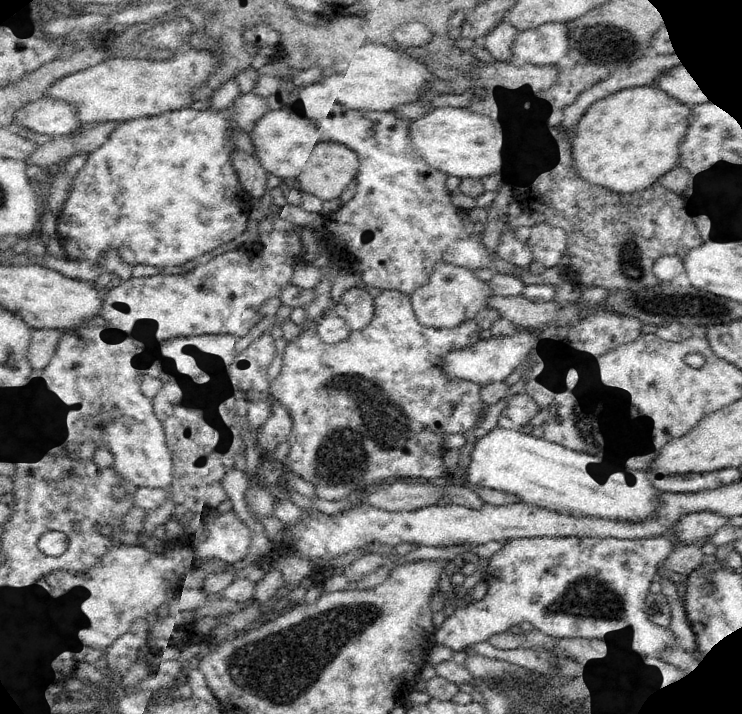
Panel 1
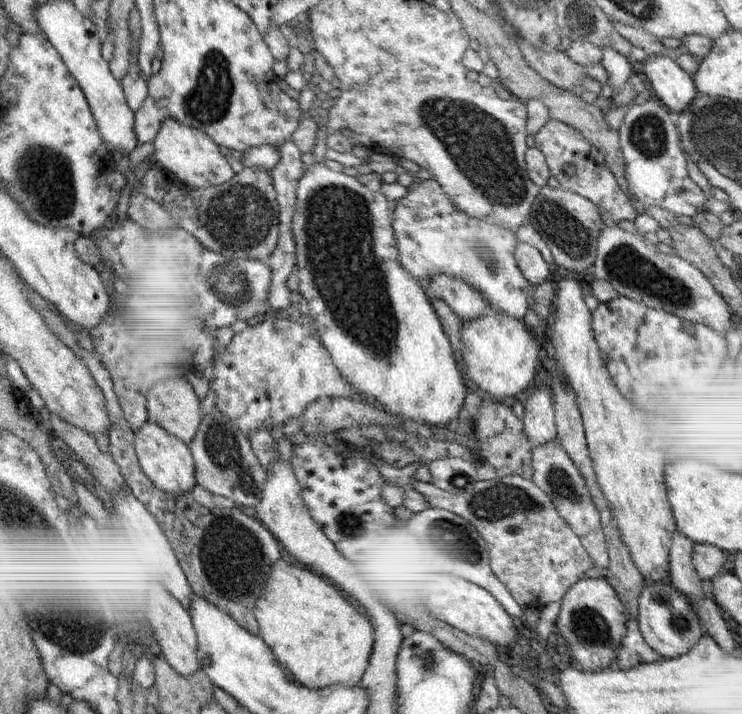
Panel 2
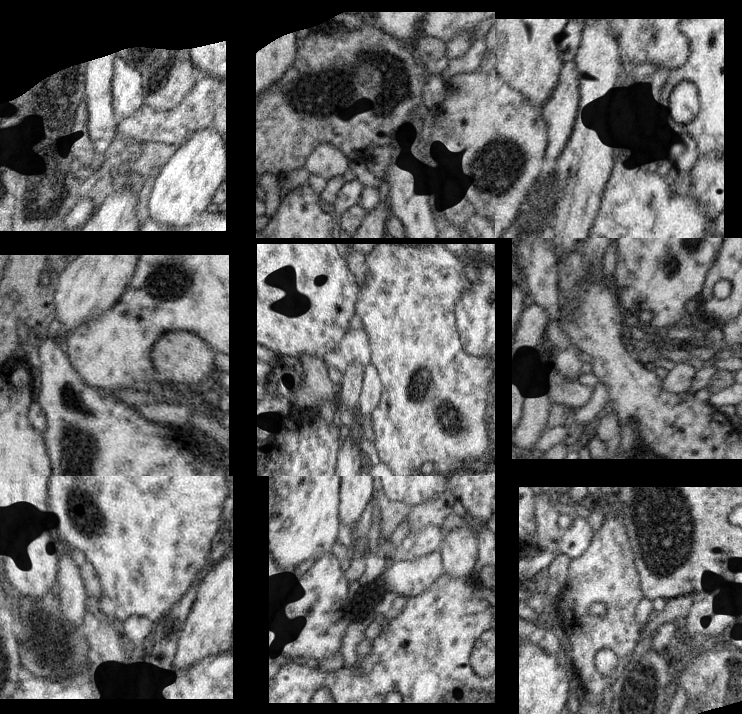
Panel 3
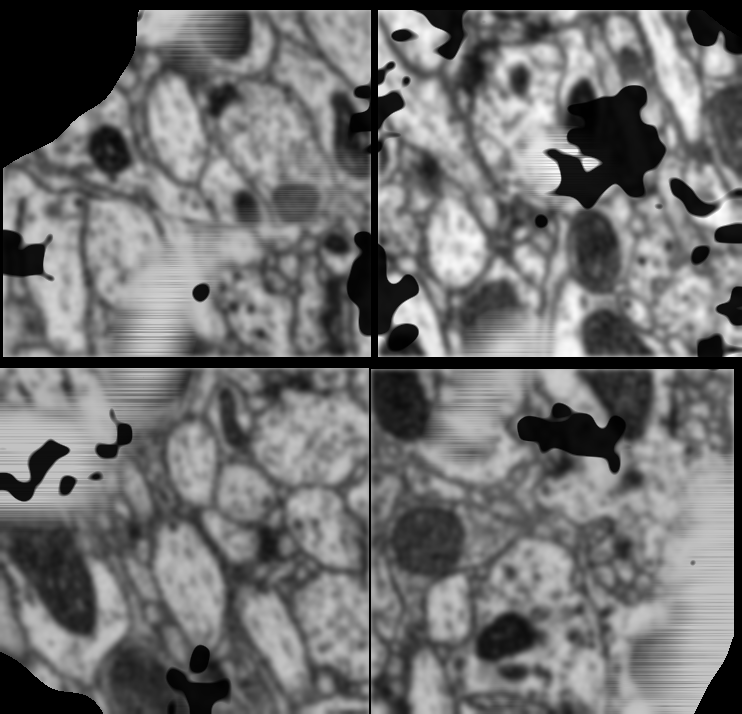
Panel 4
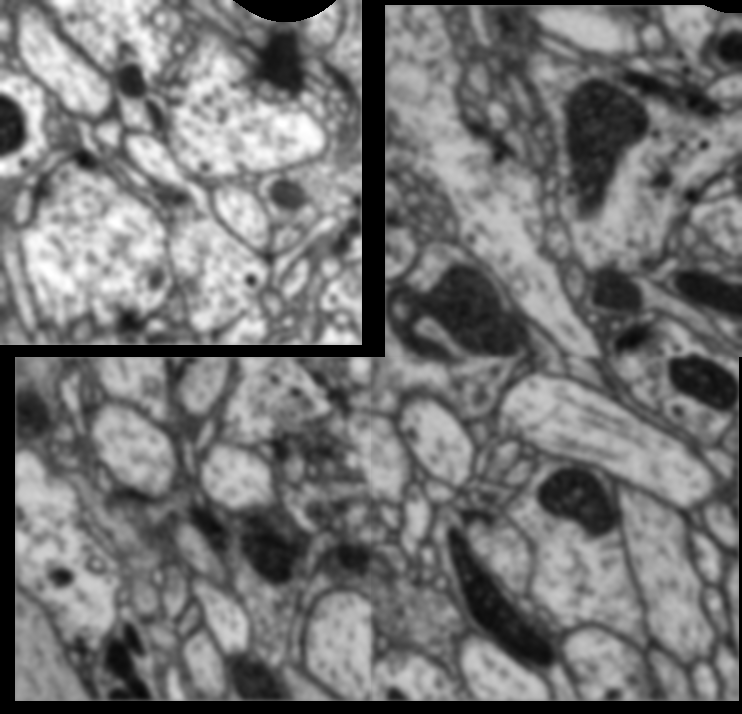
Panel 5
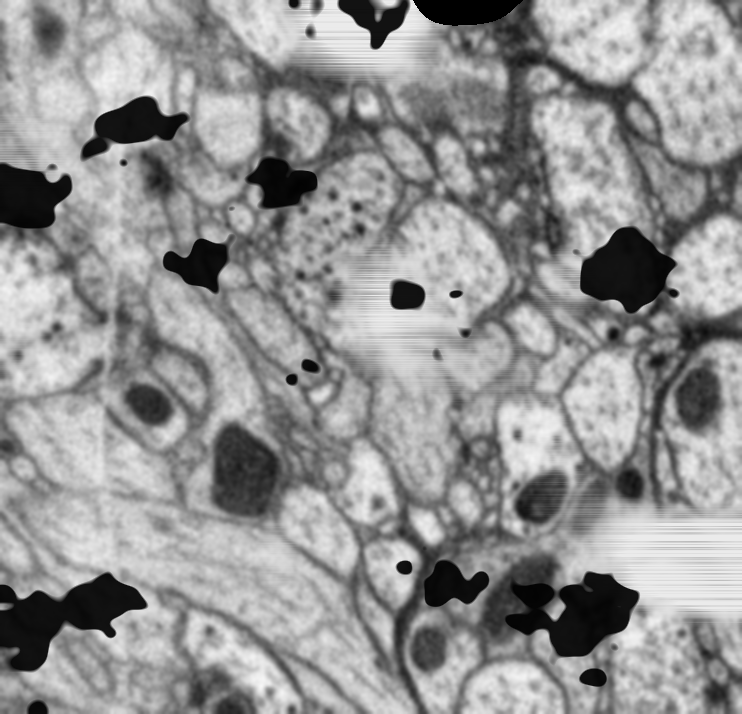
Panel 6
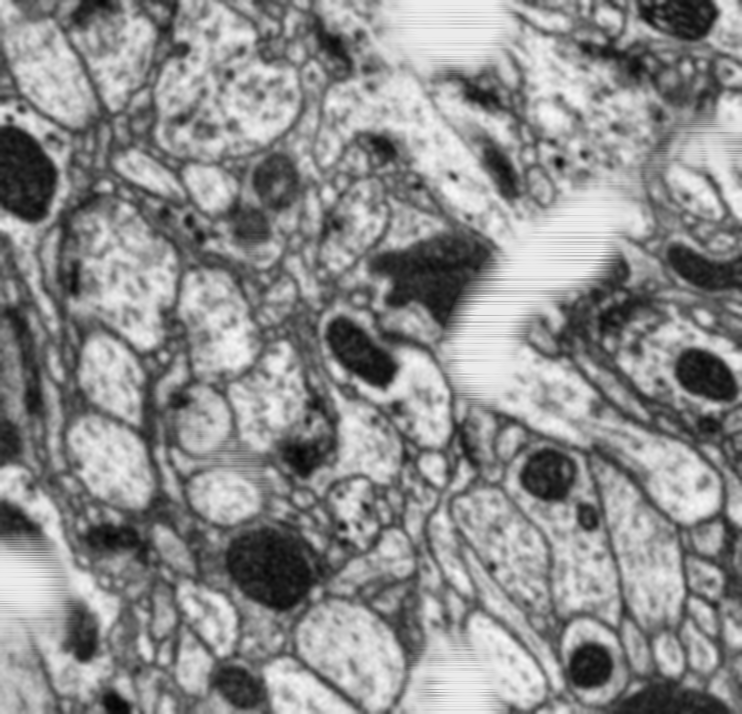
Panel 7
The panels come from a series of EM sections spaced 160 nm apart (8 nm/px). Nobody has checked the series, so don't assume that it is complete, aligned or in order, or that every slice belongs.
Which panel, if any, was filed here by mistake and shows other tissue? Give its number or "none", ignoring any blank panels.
6

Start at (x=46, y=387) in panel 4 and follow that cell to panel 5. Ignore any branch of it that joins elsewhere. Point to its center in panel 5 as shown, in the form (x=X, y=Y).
(x=204, y=664)

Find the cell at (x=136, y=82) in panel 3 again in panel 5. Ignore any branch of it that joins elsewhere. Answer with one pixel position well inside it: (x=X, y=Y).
(x=223, y=615)

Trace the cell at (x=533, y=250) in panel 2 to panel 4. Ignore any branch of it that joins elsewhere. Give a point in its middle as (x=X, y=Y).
(x=533, y=265)

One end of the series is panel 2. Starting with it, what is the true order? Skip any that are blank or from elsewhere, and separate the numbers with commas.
2, 4, 7, 5, 1, 3

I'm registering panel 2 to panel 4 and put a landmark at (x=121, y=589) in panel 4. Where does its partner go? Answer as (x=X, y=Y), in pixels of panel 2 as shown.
(x=39, y=458)

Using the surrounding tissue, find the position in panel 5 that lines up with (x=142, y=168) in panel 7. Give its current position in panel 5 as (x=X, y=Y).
(x=128, y=133)

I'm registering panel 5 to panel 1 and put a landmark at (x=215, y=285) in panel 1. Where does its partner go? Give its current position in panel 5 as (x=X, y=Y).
(x=198, y=246)

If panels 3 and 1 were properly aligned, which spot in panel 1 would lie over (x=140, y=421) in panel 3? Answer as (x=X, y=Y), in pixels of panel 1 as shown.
(x=252, y=179)

